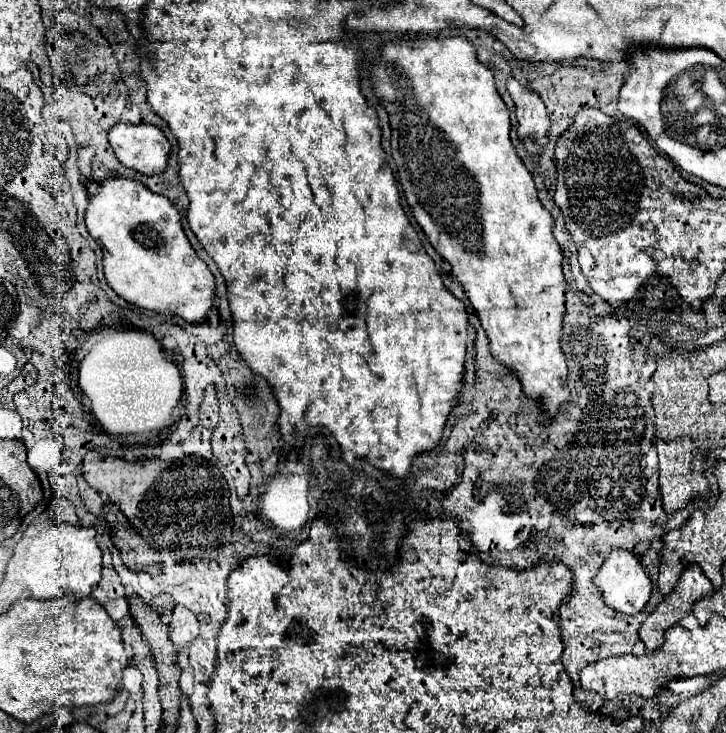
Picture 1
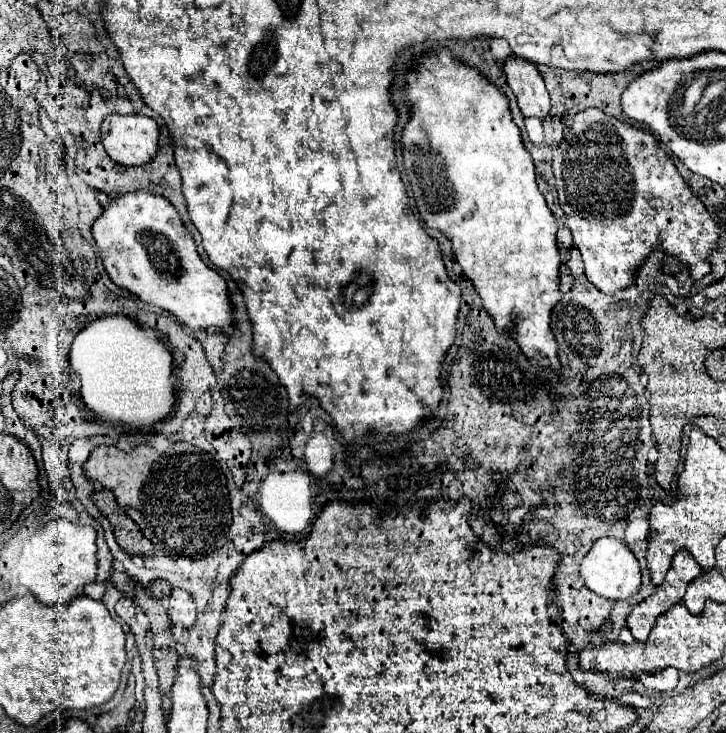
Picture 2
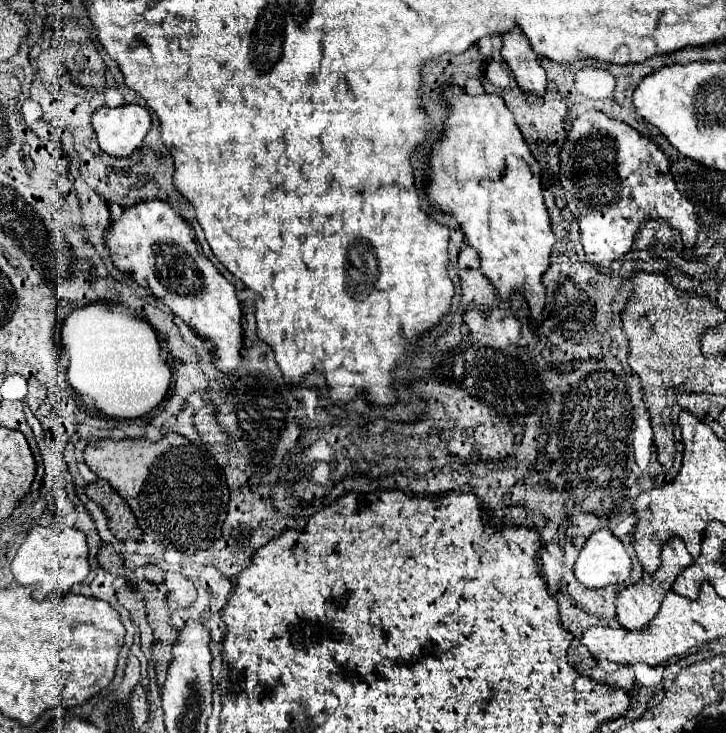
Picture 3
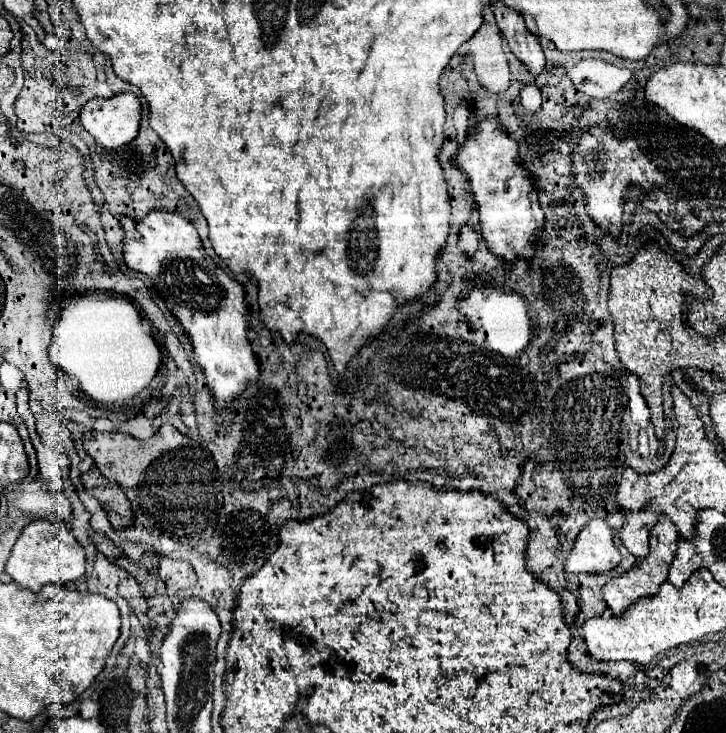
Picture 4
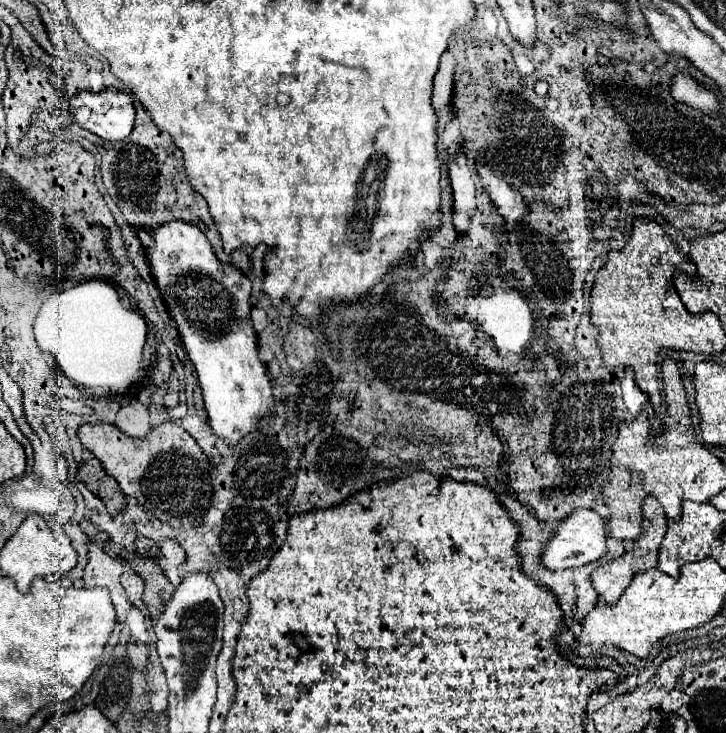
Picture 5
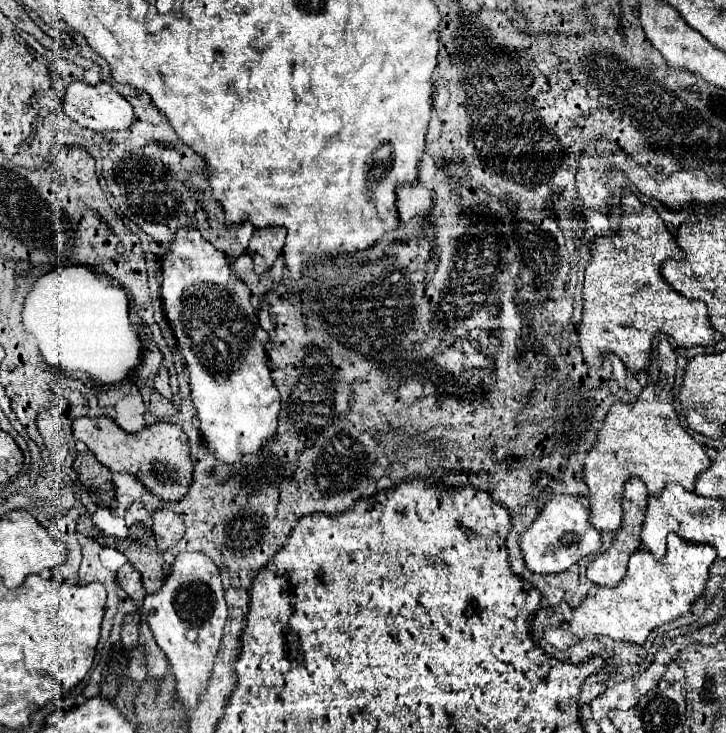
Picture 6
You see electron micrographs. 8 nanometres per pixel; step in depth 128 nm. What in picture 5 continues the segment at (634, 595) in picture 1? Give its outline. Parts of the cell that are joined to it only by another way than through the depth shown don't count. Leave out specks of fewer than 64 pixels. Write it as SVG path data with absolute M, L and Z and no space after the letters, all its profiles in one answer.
M576 510L566 520L560 522L556 536L548 540L548 544L542 550L540 564L548 570L566 570L566 568L578 568L588 562L596 562L606 554L606 520L600 518L594 510Z

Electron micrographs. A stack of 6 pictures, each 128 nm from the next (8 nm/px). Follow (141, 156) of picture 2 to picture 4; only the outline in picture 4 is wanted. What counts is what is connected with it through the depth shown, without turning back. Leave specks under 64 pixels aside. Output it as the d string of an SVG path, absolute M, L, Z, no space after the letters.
M132 92L116 94L108 100L94 98L82 112L82 126L98 140L106 150L118 150L130 144L140 130L142 104Z

